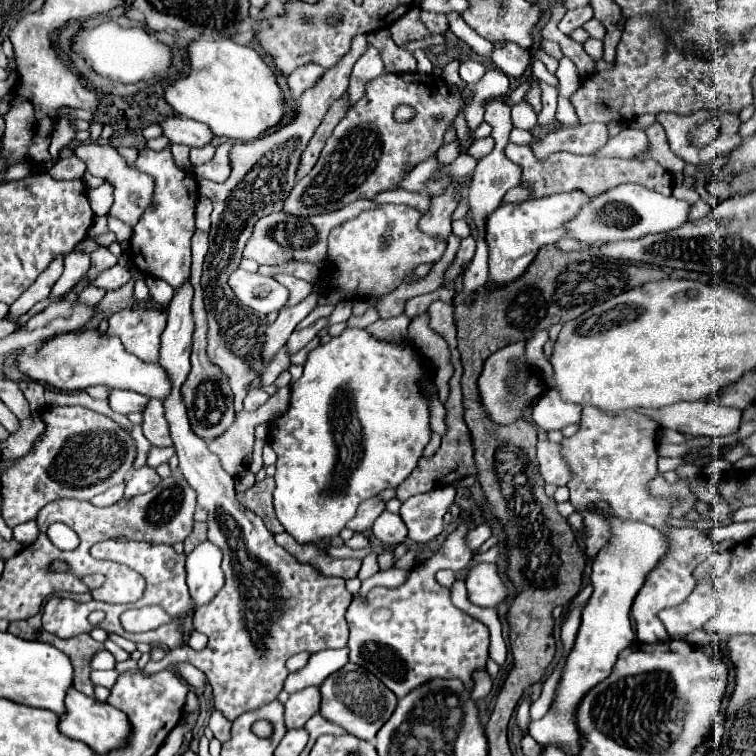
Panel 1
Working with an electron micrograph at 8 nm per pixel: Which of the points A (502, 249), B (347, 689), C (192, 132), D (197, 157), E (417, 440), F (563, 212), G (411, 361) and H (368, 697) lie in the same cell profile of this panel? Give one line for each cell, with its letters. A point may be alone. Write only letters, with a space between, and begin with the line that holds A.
A F
B H
C
D
E G

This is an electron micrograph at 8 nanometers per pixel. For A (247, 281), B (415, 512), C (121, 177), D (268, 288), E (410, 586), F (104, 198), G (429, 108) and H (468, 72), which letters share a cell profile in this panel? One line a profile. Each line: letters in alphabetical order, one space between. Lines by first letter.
A D
B
C
E
F
G
H

